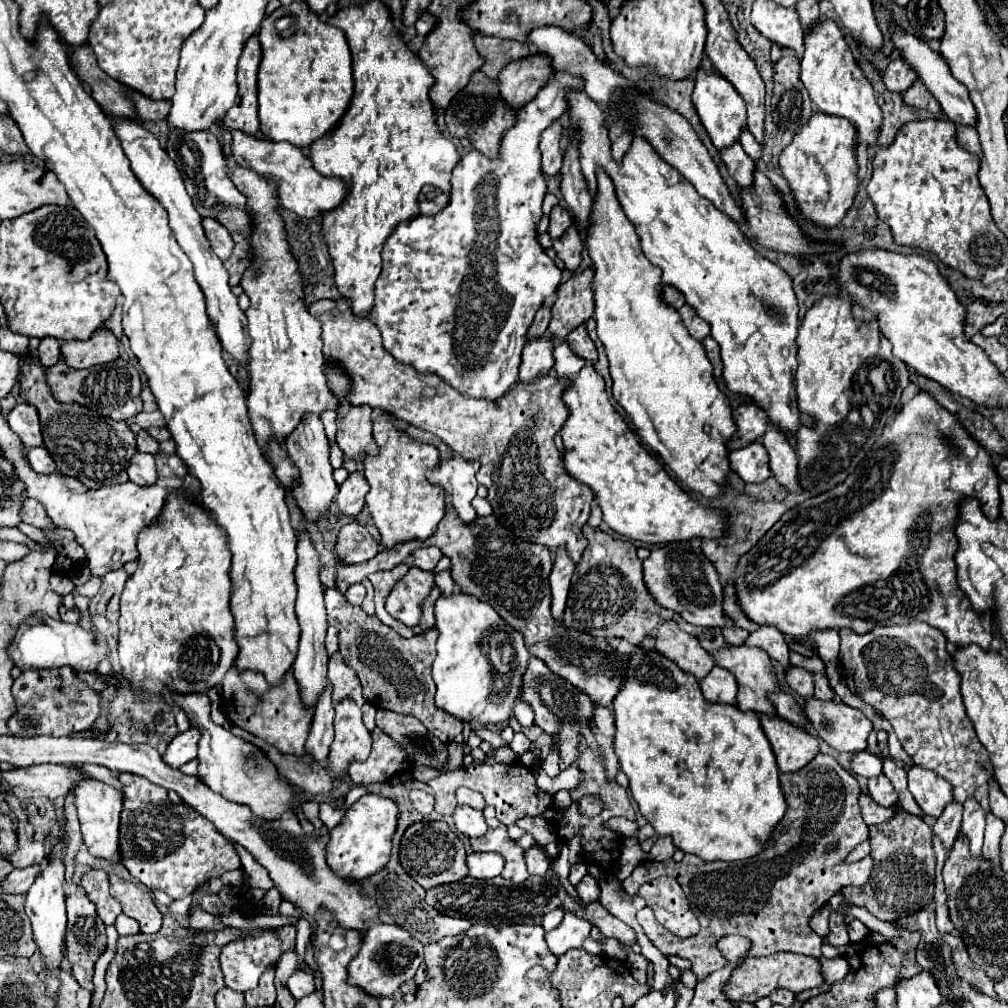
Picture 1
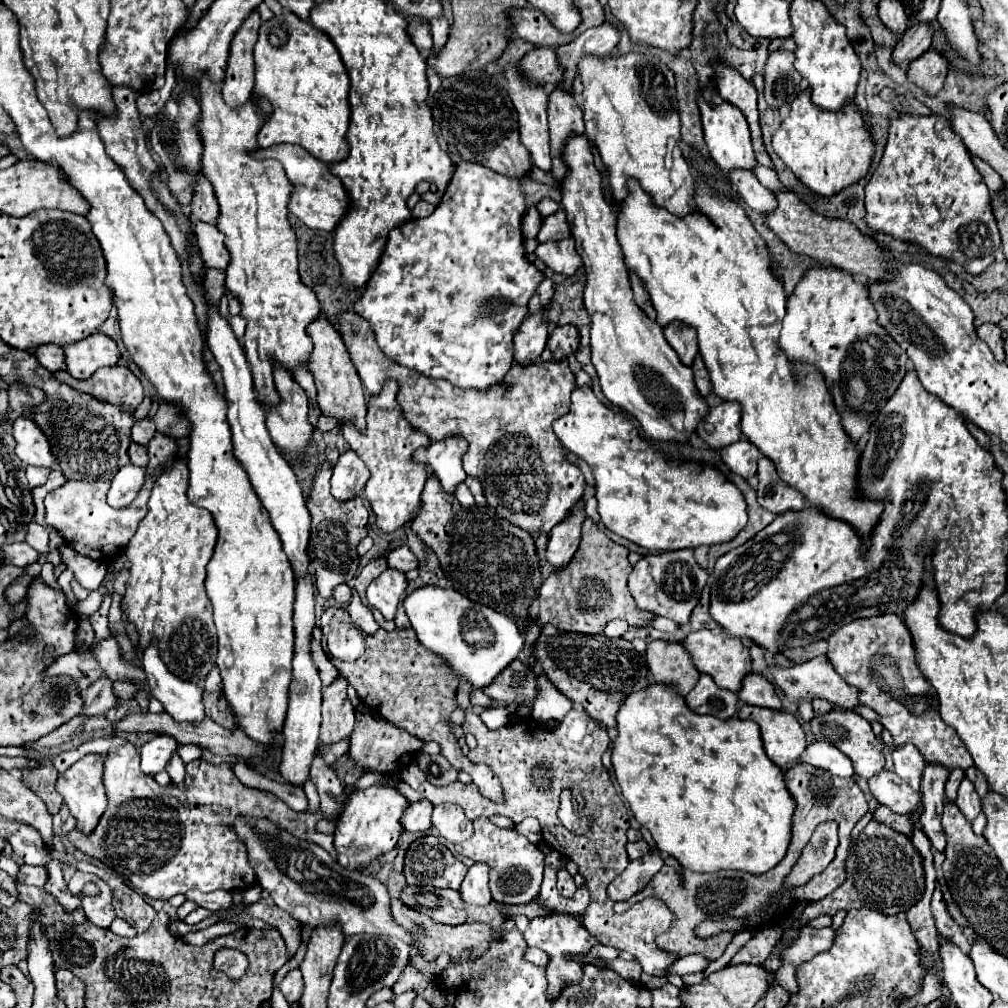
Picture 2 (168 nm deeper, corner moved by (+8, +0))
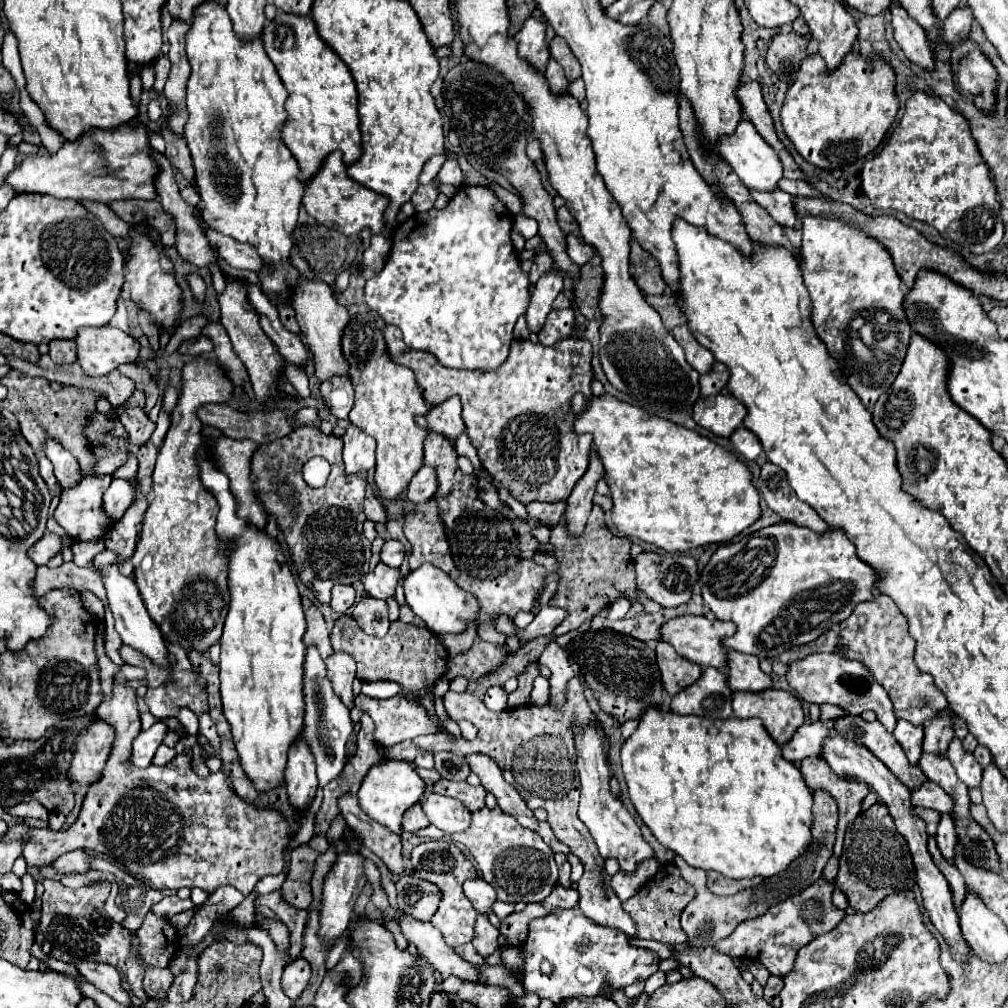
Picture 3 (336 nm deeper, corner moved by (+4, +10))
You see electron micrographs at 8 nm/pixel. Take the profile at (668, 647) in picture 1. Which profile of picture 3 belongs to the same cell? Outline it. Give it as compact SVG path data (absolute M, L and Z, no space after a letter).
M658 641L656 655L658 655L660 673L662 673L662 685L670 695L676 695L682 689L690 687L702 675L700 665L680 657L674 651L674 647L670 643L666 643L666 641Z

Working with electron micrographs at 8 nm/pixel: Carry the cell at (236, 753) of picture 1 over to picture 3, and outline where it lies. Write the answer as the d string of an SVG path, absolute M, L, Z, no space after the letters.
M106 565L106 567L100 569L100 573L102 573L102 579L104 579L104 587L106 587L106 597L108 597L108 603L110 603L110 611L112 611L114 621L116 621L116 631L122 637L122 641L126 645L138 649L140 653L144 653L160 669L172 671L170 669L170 659L168 659L170 653L166 649L166 641L164 641L162 633L158 631L158 625L150 619L150 615L146 611L146 605L140 599L140 593L138 593L138 587L136 587L134 579L120 575L120 571L118 571L116 565Z

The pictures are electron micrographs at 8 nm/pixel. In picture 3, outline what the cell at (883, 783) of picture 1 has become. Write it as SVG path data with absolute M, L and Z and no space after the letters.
M932 781L922 783L922 787L912 791L912 805L920 805L920 807L930 807L936 809L940 813L952 813L952 799L944 793L942 787L938 787Z

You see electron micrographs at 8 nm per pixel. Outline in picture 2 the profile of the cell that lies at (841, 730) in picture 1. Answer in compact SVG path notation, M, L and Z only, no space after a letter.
M834 709L828 715L814 717L810 721L810 731L814 733L816 739L822 739L822 741L838 747L846 757L850 757L854 771L860 777L870 779L884 769L884 743L880 737L876 737L872 733L870 723L864 717L860 717L858 713L842 713L840 709Z

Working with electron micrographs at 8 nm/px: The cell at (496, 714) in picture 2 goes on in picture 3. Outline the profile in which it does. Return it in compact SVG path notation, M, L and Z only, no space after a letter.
M490 687L484 695L484 705L490 711L504 711L508 709L508 693L502 687Z

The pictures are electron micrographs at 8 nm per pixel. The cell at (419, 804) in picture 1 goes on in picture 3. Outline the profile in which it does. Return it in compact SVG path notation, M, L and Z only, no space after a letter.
M414 803L414 807L410 807L402 819L402 831L418 831L428 825L430 821L426 819L426 813L422 811L420 803Z

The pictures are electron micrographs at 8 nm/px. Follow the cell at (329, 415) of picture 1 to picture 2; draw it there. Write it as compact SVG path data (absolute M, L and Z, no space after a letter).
M298 365L294 369L294 379L302 385L302 389L306 391L308 399L310 399L310 405L316 405L316 389L314 389L314 381L312 381L312 373L308 371L306 365Z

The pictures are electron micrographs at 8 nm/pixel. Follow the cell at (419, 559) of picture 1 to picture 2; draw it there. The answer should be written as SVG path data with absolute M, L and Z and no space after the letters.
M400 545L400 547L392 549L390 553L386 553L386 563L388 563L390 569L402 571L402 573L412 571L412 569L418 567L418 565L416 565L416 563L418 563L416 555L414 555L406 545Z

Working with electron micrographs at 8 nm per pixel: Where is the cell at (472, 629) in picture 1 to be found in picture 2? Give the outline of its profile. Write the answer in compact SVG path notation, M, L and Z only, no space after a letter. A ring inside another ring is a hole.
M424 585L416 591L412 591L404 599L404 609L406 609L406 615L412 623L412 629L418 635L420 643L426 645L430 651L442 655L446 659L446 663L450 665L450 669L454 669L454 673L468 677L472 681L474 689L482 689L482 685L488 685L490 681L494 681L494 677L510 661L514 661L518 657L520 649L524 647L524 635L520 633L516 623L510 621L508 615L502 615L502 613L498 613L490 607L482 607L482 605L464 605L464 595L454 589L442 589L438 585ZM472 615L478 617L474 625L478 625L478 627L484 625L492 633L492 637L486 645L482 645L482 643L470 645L462 637L464 617L472 617Z

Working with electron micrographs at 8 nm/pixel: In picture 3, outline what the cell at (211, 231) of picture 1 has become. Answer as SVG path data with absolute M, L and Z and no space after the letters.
M208 229L206 233L210 245L218 251L218 255L234 269L248 269L248 271L258 271L262 269L262 259L260 255L254 251L254 247L240 243L236 239L230 239L226 235L218 235L216 231Z

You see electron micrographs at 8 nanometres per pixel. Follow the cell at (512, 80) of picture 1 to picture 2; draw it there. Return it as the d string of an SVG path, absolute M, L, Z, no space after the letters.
M536 47L526 53L522 69L526 69L526 73L530 73L530 81L538 81L538 85L558 85L562 81L562 65L556 49L552 47Z

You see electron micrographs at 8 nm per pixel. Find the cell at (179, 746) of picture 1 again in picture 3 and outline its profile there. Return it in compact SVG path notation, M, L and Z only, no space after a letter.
M156 721L150 729L142 731L132 745L132 763L136 767L148 767L164 737L166 737L166 723L162 721Z

